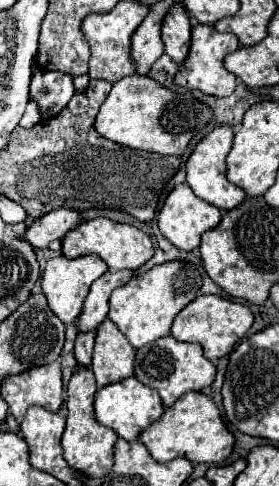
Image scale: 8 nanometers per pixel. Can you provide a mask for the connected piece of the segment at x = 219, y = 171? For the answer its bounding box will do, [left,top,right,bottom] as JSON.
[187,126,247,212]

